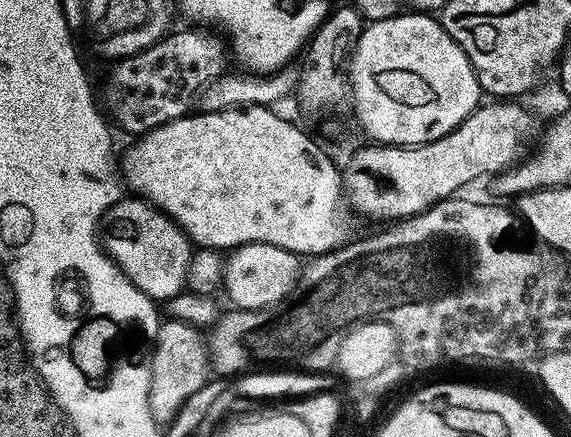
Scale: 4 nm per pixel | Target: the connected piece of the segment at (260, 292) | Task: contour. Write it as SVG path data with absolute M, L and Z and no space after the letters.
M248 244L246 247L235 249L225 263L225 291L229 292L233 302L231 304L237 311L251 312L258 309L280 304L296 287L302 264L299 257L292 252L282 250L280 247L269 244Z

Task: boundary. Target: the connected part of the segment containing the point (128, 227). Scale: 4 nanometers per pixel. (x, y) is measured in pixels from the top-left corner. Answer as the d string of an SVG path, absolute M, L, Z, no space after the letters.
M143 198L119 200L100 219L100 242L107 256L154 302L172 300L188 286L194 245L181 228Z

